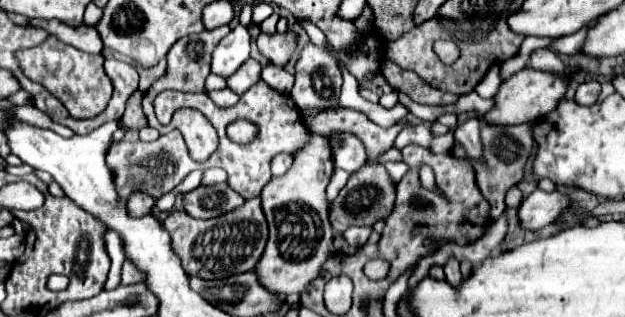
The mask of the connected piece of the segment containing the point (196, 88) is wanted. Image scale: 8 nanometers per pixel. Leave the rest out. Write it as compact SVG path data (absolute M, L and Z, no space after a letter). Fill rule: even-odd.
M221 26L217 30L205 30L201 34L193 34L193 36L185 36L185 40L177 40L177 44L173 44L173 48L169 50L167 56L167 72L155 82L153 88L149 88L143 96L143 110L145 116L149 120L149 126L157 128L161 134L167 134L171 128L163 126L157 122L155 112L153 112L153 100L159 92L163 90L183 90L183 92L205 92L205 78L211 72L211 54L215 50L215 46L221 42L221 38L225 38L229 34L229 26Z

